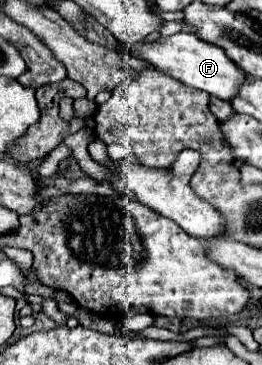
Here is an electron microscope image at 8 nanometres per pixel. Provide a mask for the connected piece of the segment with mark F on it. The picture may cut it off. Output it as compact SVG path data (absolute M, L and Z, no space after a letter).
M180 31L172 37L166 37L166 39L158 39L156 43L136 45L132 55L146 59L148 63L152 63L154 69L164 71L166 75L182 81L184 85L202 89L208 95L214 95L228 103L238 95L238 89L242 87L242 83L246 79L246 73L220 47L216 47L212 43L204 43L198 35L184 33L184 31Z

